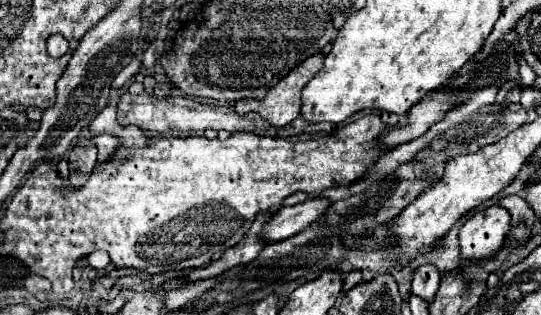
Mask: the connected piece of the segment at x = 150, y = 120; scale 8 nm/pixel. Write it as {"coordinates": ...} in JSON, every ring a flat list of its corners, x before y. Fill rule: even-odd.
{"coordinates":[[148,92,144,94,122,94,118,102,118,124,120,126,138,126,142,130,154,130,154,132,204,132,206,128,214,130,228,130,234,132,254,132,258,136,276,136,276,128,268,126,258,114,238,114,232,106,212,106,212,104,200,104,190,98,156,98]]}

